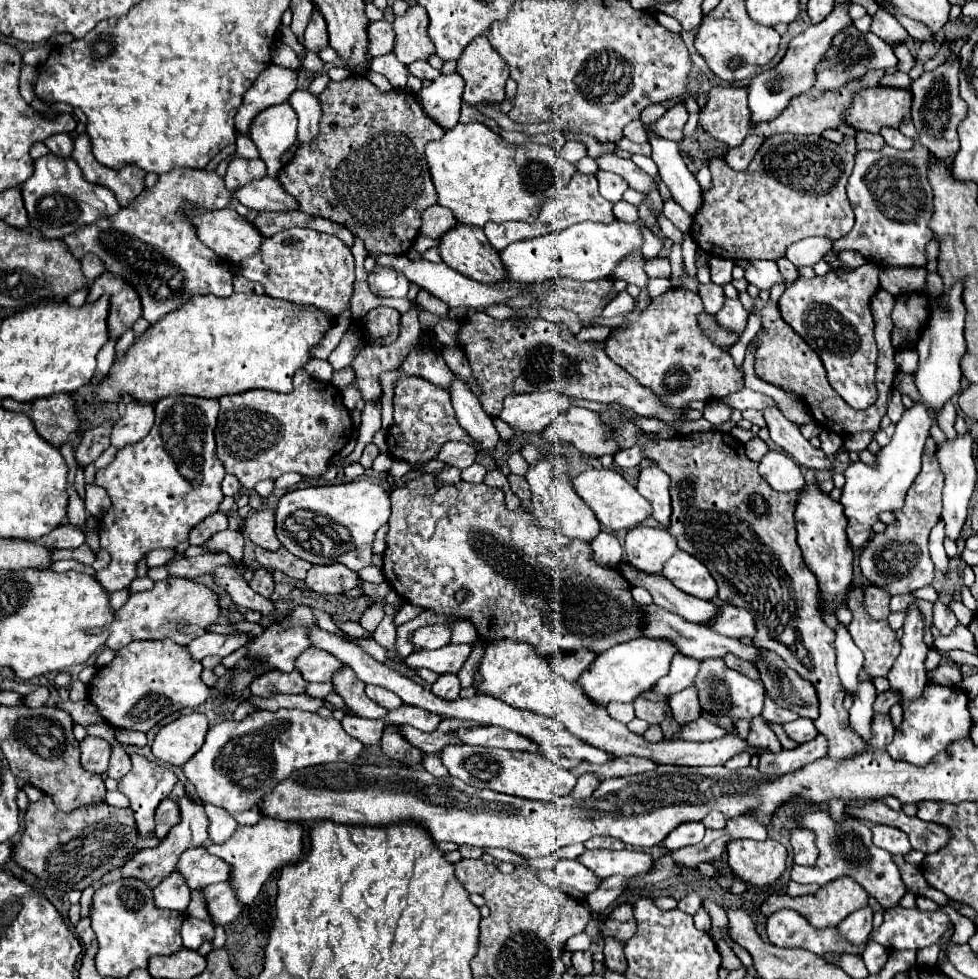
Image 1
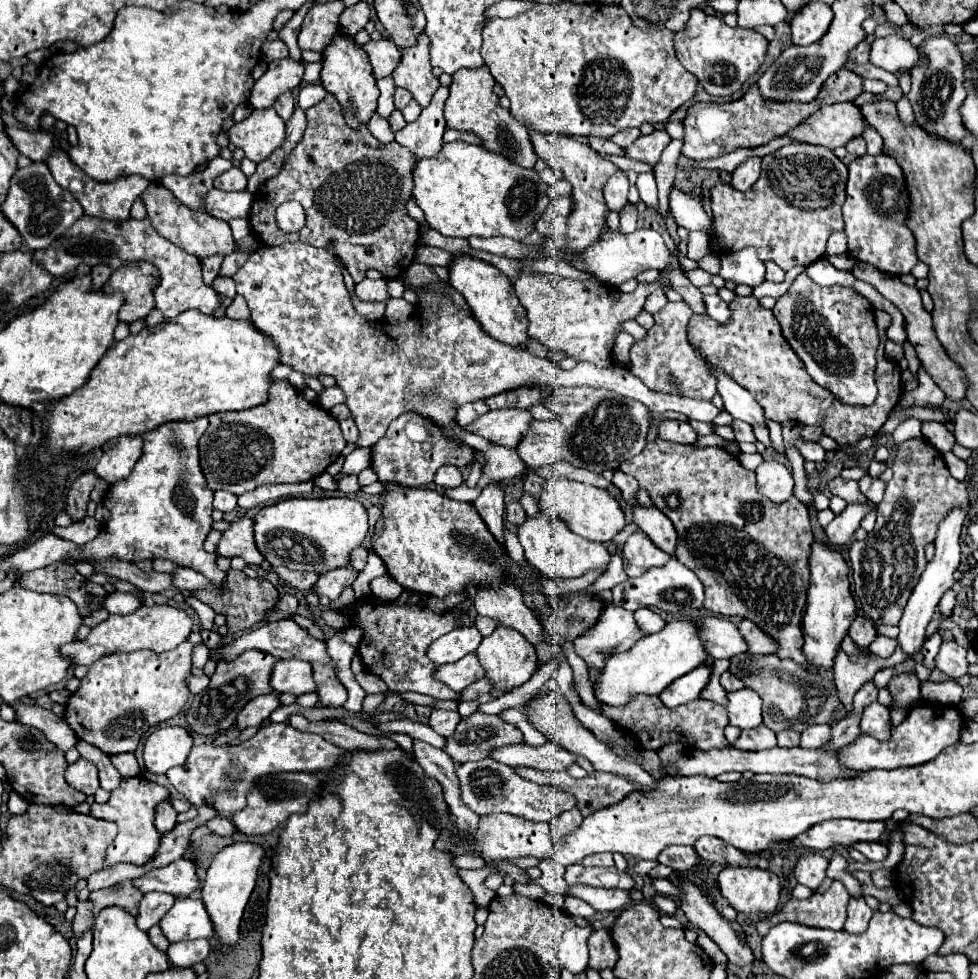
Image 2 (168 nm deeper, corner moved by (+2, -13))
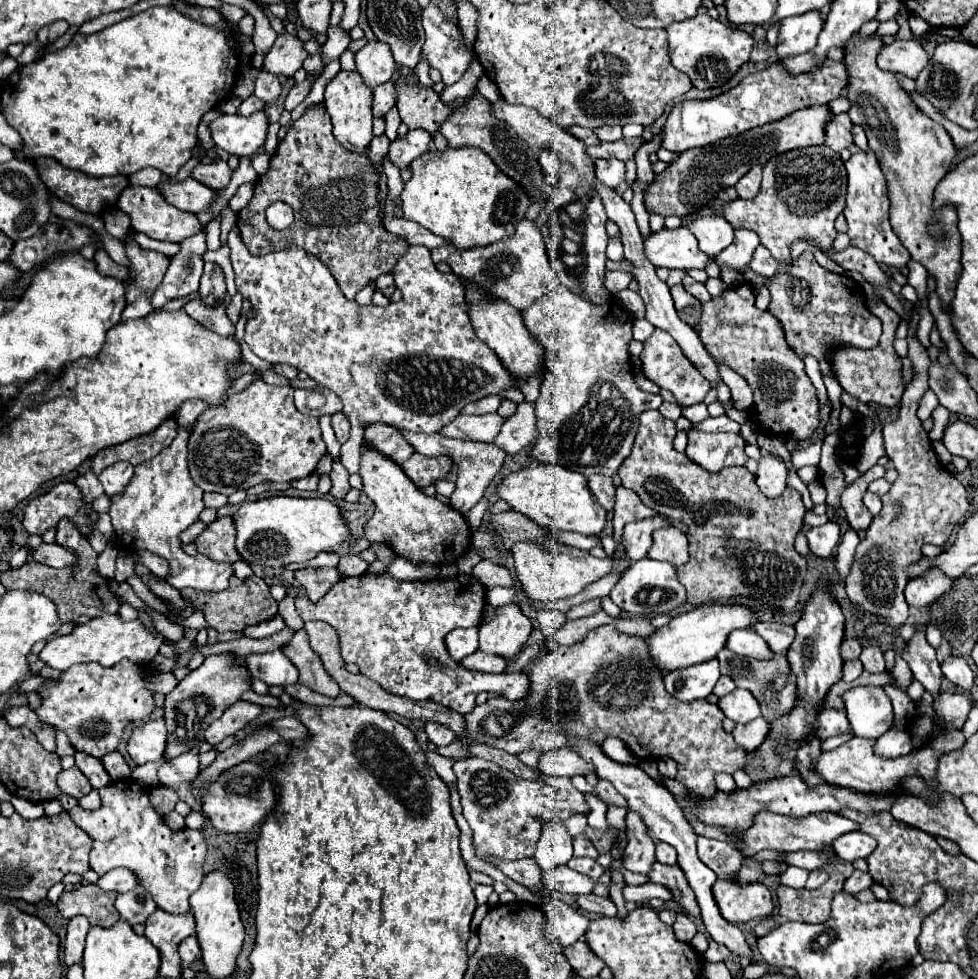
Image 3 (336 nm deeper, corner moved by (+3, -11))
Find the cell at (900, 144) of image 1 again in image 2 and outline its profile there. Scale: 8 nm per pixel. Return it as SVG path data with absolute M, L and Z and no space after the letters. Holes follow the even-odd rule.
M867 128L867 132L863 132L863 138L867 142L867 154L873 154L873 156L881 154L883 140L881 140L881 136L873 128Z

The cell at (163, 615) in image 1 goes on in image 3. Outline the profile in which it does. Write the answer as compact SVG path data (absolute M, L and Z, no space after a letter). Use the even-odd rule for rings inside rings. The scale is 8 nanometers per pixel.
M106 614L102 618L94 618L86 624L80 624L68 636L52 638L40 652L40 660L58 670L68 670L80 662L100 662L102 666L114 666L122 658L130 658L134 662L150 662L158 656L158 648L166 638L152 626L146 626L140 618L124 622L120 614Z

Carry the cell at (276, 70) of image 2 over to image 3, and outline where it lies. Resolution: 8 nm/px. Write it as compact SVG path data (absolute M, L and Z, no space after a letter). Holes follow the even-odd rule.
M292 34L278 36L270 52L264 60L264 70L274 76L294 76L298 68L302 68L308 52L304 50L304 42Z

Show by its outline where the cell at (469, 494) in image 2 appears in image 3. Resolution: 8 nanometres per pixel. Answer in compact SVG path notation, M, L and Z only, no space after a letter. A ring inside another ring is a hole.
M402 430L402 432L408 438L408 442L414 446L414 450L418 450L418 452L422 452L426 456L446 454L457 464L458 479L456 480L456 490L450 496L450 504L452 504L452 508L456 508L462 514L466 514L484 496L484 490L488 488L488 484L492 482L492 478L496 476L496 472L500 470L500 466L502 466L502 462L506 458L506 452L500 450L496 444L464 442L464 440L458 442L458 440L446 438L442 434L418 434L418 432L410 432L410 430Z

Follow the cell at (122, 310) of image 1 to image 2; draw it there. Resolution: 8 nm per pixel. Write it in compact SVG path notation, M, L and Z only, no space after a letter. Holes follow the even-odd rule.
M127 264L127 268L119 268L107 280L105 290L119 290L127 296L121 306L119 320L135 322L145 318L155 308L155 298L151 296L155 288L155 266L153 264Z

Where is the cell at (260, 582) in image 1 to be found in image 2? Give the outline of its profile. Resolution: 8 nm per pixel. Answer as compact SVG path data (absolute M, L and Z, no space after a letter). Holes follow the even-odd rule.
M229 570L227 574L227 592L207 592L207 590L195 590L191 592L193 598L205 602L207 606L211 606L215 610L215 614L223 614L227 618L225 626L229 628L229 632L247 632L251 630L255 624L259 624L265 614L275 608L277 600L279 600L279 592L277 588L269 582L269 580L261 580L261 578L249 578L245 576L245 572L239 570Z

